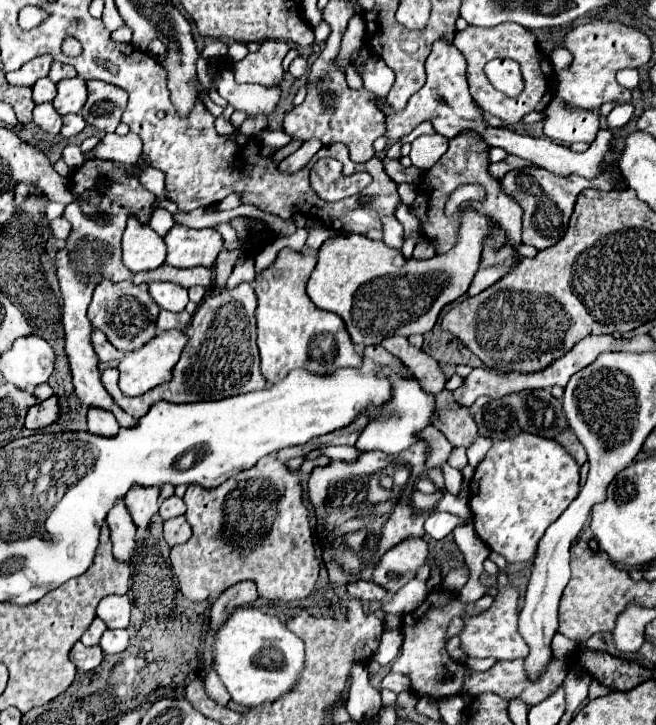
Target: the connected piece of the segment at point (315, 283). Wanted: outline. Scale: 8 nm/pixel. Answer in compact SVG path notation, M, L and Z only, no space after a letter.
M474 208L462 210L460 232L454 248L448 250L446 254L436 254L434 258L428 258L428 260L414 260L414 258L406 260L400 250L388 248L384 242L368 240L362 234L342 234L334 240L328 240L320 248L318 264L308 280L308 296L318 308L334 312L344 320L346 330L354 344L370 346L370 344L380 344L384 338L390 338L390 336L426 334L434 328L440 310L468 292L470 282L478 272L482 248L488 238L494 238L494 248L500 248L510 242L504 228L500 228L498 224L492 224L492 218L488 218L486 214L480 214Z

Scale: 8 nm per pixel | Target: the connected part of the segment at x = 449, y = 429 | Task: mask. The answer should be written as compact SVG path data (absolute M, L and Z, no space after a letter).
M442 390L436 394L436 410L434 410L434 426L448 438L452 446L468 448L476 434L476 422L468 408L462 408L454 402L452 392Z

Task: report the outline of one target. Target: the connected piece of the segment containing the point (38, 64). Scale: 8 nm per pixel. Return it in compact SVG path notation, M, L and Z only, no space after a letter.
M36 56L28 64L24 64L20 70L6 72L6 80L10 84L14 84L14 86L34 86L34 82L38 78L48 76L50 64L52 64L52 58L50 56Z

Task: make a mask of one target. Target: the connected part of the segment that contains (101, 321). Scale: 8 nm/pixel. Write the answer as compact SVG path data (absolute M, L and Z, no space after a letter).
M104 280L94 288L94 296L88 308L88 318L94 328L102 330L112 346L116 346L122 352L138 350L142 348L152 336L156 334L156 318L158 318L158 304L150 298L146 284L132 284L128 280L124 282L112 282Z

